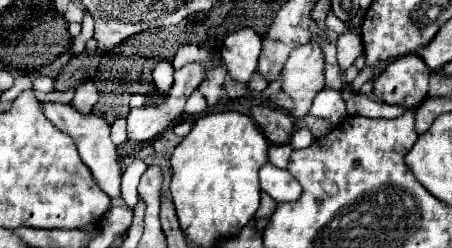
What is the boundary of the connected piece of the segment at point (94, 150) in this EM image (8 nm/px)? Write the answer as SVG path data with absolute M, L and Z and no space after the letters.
M42 103L44 115L60 129L66 131L68 135L72 135L72 139L76 141L78 153L82 157L82 161L90 167L94 179L98 181L100 189L110 197L120 197L120 165L118 165L118 153L116 153L116 145L110 141L110 125L96 115L80 115L78 111L74 111L70 105L62 105L62 103Z

